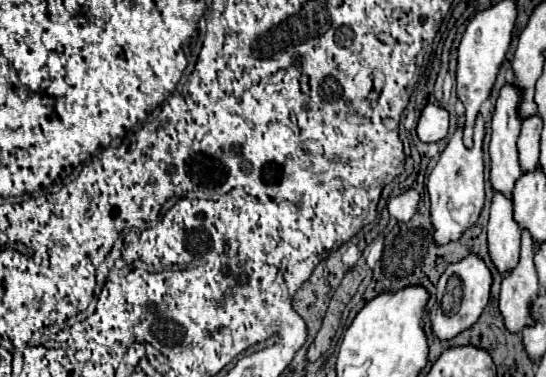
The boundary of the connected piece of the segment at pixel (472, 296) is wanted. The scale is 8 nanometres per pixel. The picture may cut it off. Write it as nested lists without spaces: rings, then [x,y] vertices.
[[[474,254],[466,256],[464,260],[456,262],[456,264],[448,264],[448,268],[444,270],[444,274],[440,276],[440,280],[436,284],[436,304],[430,312],[434,336],[438,340],[452,340],[460,332],[468,330],[478,320],[478,316],[482,314],[482,310],[488,304],[490,284],[492,284],[490,270]]]

